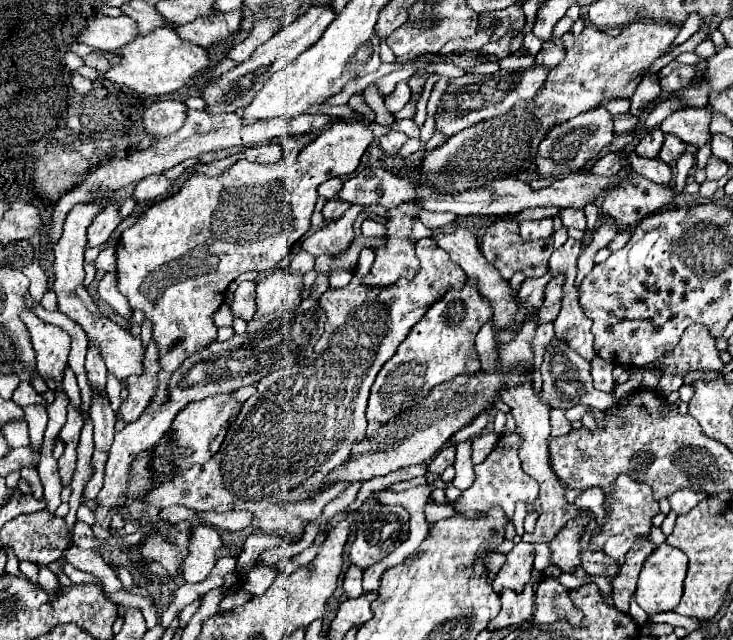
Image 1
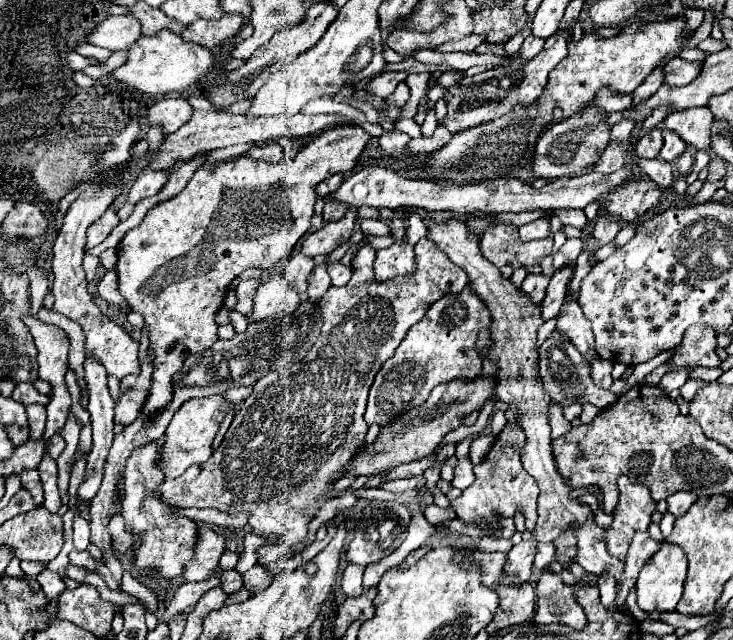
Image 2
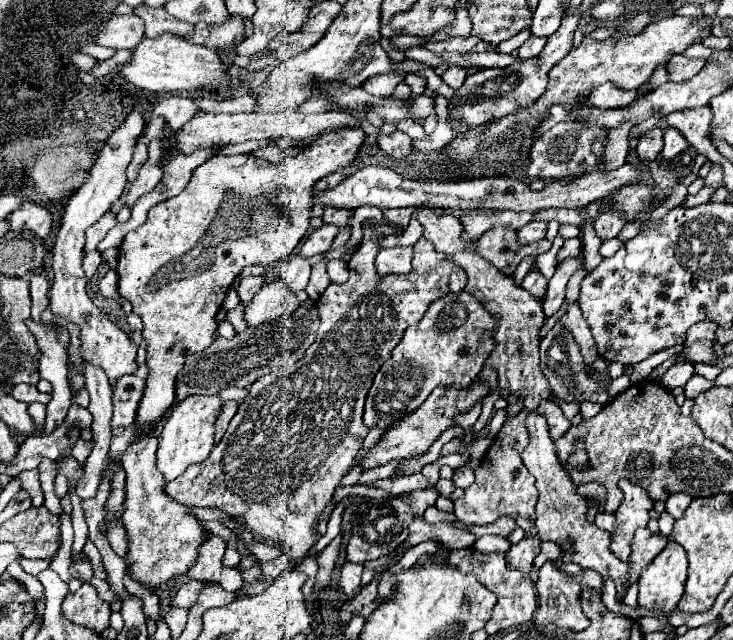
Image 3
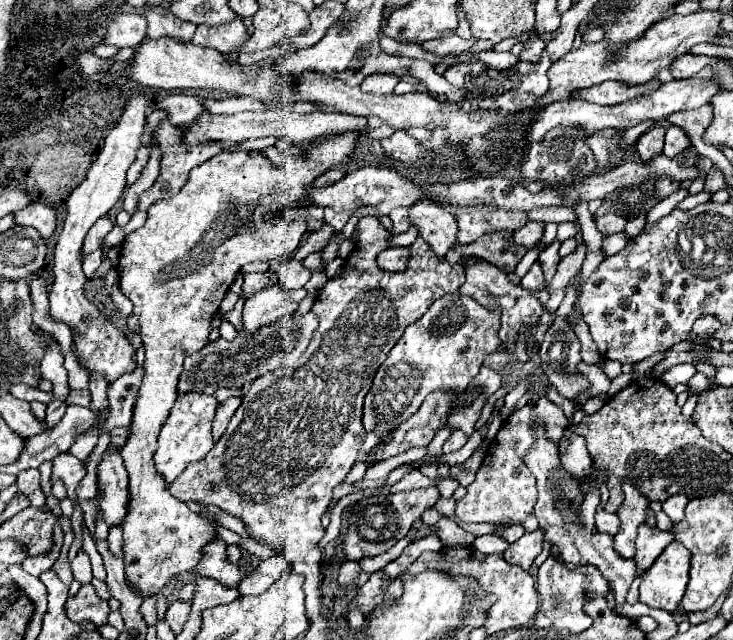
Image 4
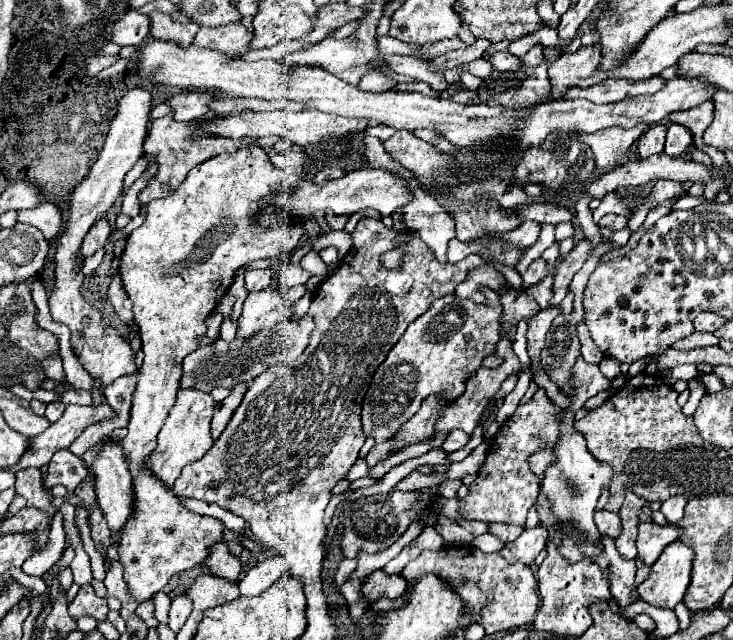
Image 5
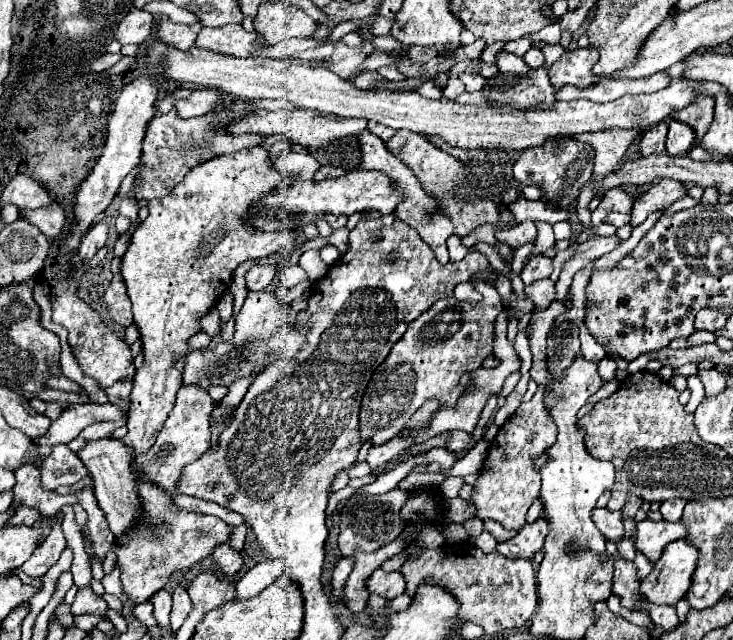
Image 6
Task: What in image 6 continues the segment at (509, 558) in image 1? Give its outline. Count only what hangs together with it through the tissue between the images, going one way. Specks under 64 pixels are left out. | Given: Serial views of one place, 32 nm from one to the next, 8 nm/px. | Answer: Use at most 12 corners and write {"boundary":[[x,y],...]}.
{"boundary":[[540,516],[498,542],[506,558],[532,558],[544,544],[548,524]]}

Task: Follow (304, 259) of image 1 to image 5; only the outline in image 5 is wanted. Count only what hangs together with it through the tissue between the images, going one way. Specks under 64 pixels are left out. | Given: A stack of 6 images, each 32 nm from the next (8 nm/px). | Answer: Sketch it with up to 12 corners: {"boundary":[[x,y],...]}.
{"boundary":[[283,264],[279,283],[288,288],[304,284],[310,278],[300,264]]}

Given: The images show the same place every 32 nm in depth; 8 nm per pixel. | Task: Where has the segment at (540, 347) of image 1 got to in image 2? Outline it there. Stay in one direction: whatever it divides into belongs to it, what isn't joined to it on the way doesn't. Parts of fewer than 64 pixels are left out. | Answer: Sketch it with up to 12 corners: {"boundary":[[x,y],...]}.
{"boundary":[[557,317],[544,324],[537,332],[536,348],[551,335],[556,327]]}

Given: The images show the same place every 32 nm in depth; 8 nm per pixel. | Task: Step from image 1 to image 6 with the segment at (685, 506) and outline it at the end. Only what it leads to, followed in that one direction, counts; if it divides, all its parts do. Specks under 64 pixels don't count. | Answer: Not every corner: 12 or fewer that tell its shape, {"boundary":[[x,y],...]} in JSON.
{"boundary":[[682,498],[662,502],[664,520],[678,522],[686,500]]}

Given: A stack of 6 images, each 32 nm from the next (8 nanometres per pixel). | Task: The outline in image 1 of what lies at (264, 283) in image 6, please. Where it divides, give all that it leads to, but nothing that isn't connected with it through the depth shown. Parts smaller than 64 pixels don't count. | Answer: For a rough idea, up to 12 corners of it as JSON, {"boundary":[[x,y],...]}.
{"boundary":[[242,282],[234,292],[232,312],[252,320],[256,282]]}

